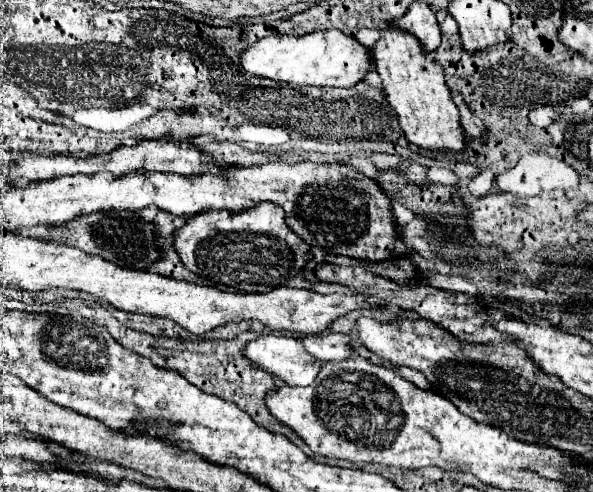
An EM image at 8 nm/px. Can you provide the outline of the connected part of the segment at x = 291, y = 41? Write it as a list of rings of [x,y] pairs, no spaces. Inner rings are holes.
[[[340,30],[312,32],[304,36],[266,36],[242,52],[242,68],[250,74],[298,86],[352,88],[370,72],[370,52]]]

